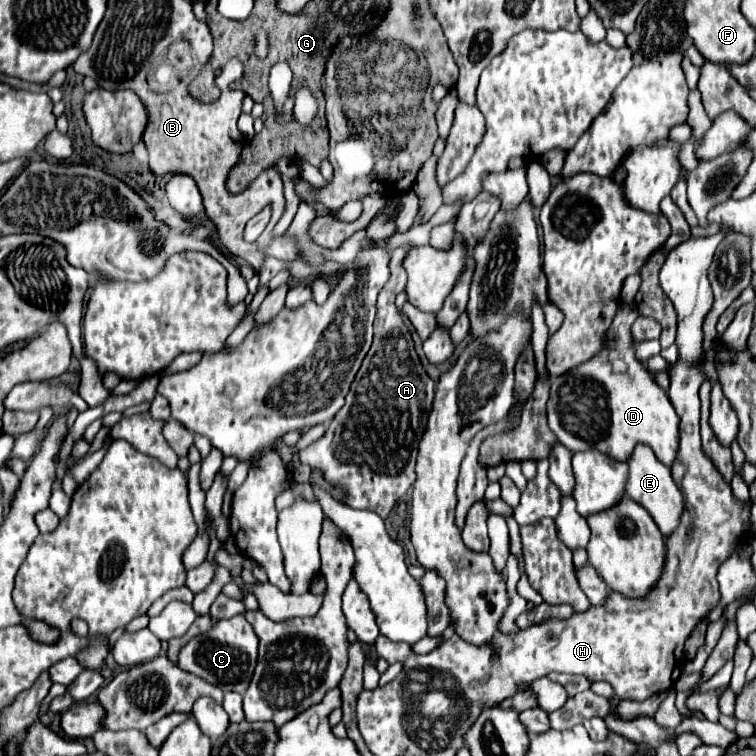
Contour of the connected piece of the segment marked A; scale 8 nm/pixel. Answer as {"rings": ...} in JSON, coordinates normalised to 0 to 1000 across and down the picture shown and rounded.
{"rings":[[[525,327],[517,337],[517,351],[515,351],[517,366],[509,374],[509,380],[504,382],[501,396],[499,396],[496,448],[467,504],[467,515],[459,520],[451,546],[440,552],[435,567],[430,570],[430,575],[422,583],[417,583],[414,589],[409,589],[406,594],[396,599],[398,610],[422,620],[433,639],[438,639],[440,644],[451,644],[456,649],[456,660],[454,660],[456,668],[467,673],[496,676],[507,689],[515,687],[525,663],[536,657],[536,652],[541,649],[541,644],[549,636],[546,618],[549,618],[549,604],[552,604],[552,586],[562,570],[565,552],[567,552],[570,533],[573,533],[573,515],[575,515],[575,504],[562,493],[549,467],[544,440],[530,414],[522,406],[522,393],[536,382],[536,374],[538,374],[538,361],[533,356],[533,343],[538,332],[541,332],[538,327]]]}

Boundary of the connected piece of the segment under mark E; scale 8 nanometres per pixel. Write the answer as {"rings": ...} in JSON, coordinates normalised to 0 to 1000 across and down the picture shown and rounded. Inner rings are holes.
{"rings":[[[848,586],[837,594],[835,604],[829,607],[829,615],[832,615],[832,631],[827,639],[827,652],[858,676],[858,681],[864,684],[864,689],[869,692],[877,708],[885,708],[898,694],[898,681],[903,676],[903,652],[890,639],[885,618],[874,615],[866,599],[856,589],[848,589]]]}

